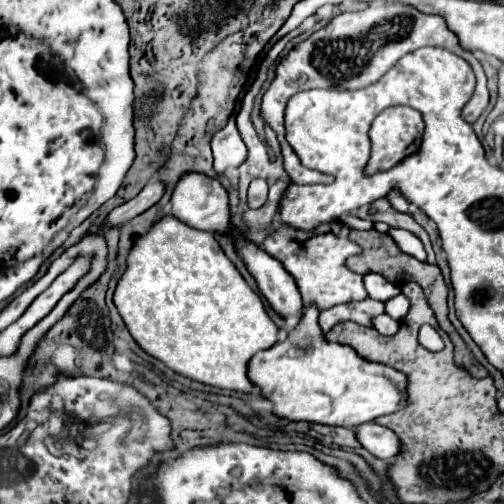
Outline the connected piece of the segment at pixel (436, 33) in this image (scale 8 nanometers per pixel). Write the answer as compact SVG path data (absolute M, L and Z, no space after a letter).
M390 4L390 6L370 6L362 12L344 12L336 16L328 26L314 32L304 42L296 44L288 56L278 64L276 76L270 82L268 90L262 96L260 116L266 126L270 126L280 142L282 156L284 156L284 170L288 172L290 180L299 185L331 184L332 175L308 170L300 164L298 156L292 152L290 144L284 138L284 108L286 102L310 88L336 88L336 90L358 90L378 82L404 54L420 48L420 46L444 46L446 50L462 56L476 74L476 90L474 96L462 110L462 118L470 124L478 120L478 116L488 106L488 88L482 64L472 56L472 52L464 50L458 42L458 36L446 26L442 16L428 16L418 12L406 4Z

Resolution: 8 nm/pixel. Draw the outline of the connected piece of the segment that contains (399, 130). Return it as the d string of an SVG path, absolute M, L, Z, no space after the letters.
M394 106L394 108L380 112L374 118L370 128L371 154L365 167L365 174L372 176L376 172L384 172L384 170L396 166L400 160L404 160L412 152L416 152L416 148L421 144L422 134L424 134L424 120L418 110L408 108L408 106Z

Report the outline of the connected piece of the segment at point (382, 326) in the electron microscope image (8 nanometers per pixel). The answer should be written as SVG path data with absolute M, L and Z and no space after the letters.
M380 314L380 316L374 316L372 318L372 326L380 332L380 334L384 334L384 336L392 336L396 330L398 330L398 322L394 320L394 318L390 318L388 314Z

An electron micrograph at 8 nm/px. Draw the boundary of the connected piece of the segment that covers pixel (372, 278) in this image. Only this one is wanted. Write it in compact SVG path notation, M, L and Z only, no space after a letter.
M372 272L364 276L364 288L370 298L376 298L380 302L386 302L388 298L400 294L400 288L396 284L390 284L388 280L384 280L384 276Z

